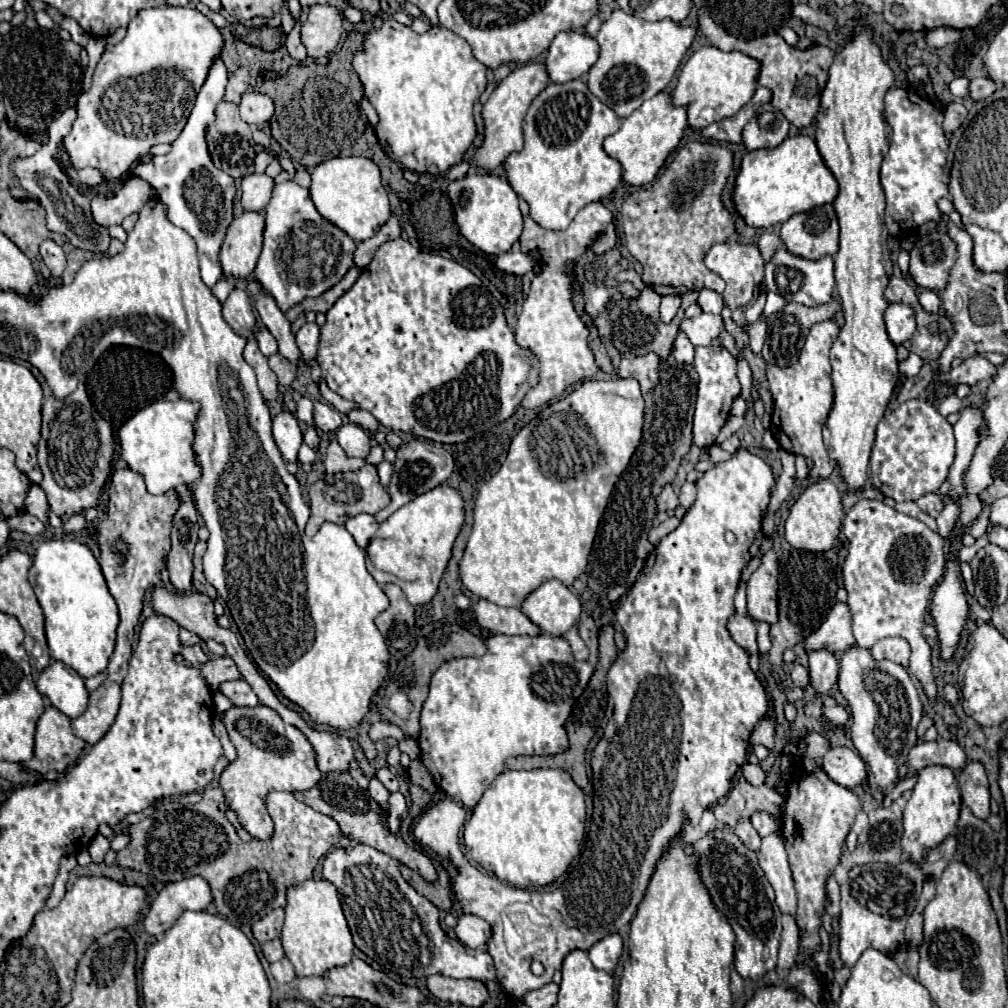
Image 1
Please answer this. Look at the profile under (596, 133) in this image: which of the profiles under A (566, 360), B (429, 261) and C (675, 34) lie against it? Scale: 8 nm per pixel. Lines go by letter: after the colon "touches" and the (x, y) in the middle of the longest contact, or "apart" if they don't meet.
A: touches (555, 229)
B: apart
C: touches (601, 100)

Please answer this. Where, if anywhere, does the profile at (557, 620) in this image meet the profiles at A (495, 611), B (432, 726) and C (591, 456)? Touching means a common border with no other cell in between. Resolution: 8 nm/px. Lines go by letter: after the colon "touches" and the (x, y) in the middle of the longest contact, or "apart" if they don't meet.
A: touches (531, 619)
B: touches (551, 635)
C: touches (546, 581)

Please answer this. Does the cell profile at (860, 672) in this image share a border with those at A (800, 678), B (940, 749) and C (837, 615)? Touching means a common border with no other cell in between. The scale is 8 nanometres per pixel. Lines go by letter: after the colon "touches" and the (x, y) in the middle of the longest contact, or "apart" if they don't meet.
A: apart
B: touches (910, 751)
C: touches (847, 649)

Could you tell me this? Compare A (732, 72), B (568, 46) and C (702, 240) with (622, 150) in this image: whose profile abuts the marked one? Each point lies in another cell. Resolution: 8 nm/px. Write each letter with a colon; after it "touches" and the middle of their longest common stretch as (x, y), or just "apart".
A: touches (681, 105)
B: apart
C: touches (646, 184)

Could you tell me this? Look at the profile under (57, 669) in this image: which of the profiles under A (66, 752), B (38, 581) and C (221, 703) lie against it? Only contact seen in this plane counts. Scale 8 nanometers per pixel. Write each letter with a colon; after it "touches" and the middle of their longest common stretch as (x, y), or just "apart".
A: touches (60, 711)
B: touches (69, 668)
C: apart

